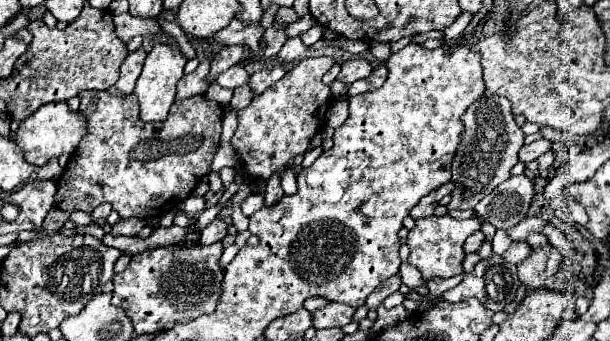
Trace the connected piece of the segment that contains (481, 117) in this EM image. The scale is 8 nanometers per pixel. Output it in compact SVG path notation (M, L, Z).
M493 96L475 102L461 116L461 120L465 124L465 134L451 166L453 170L451 180L455 182L455 190L451 192L453 200L447 204L449 210L475 208L485 194L489 194L509 178L509 170L513 168L513 164L519 162L517 154L523 146L523 132L515 124L511 104L505 98Z

